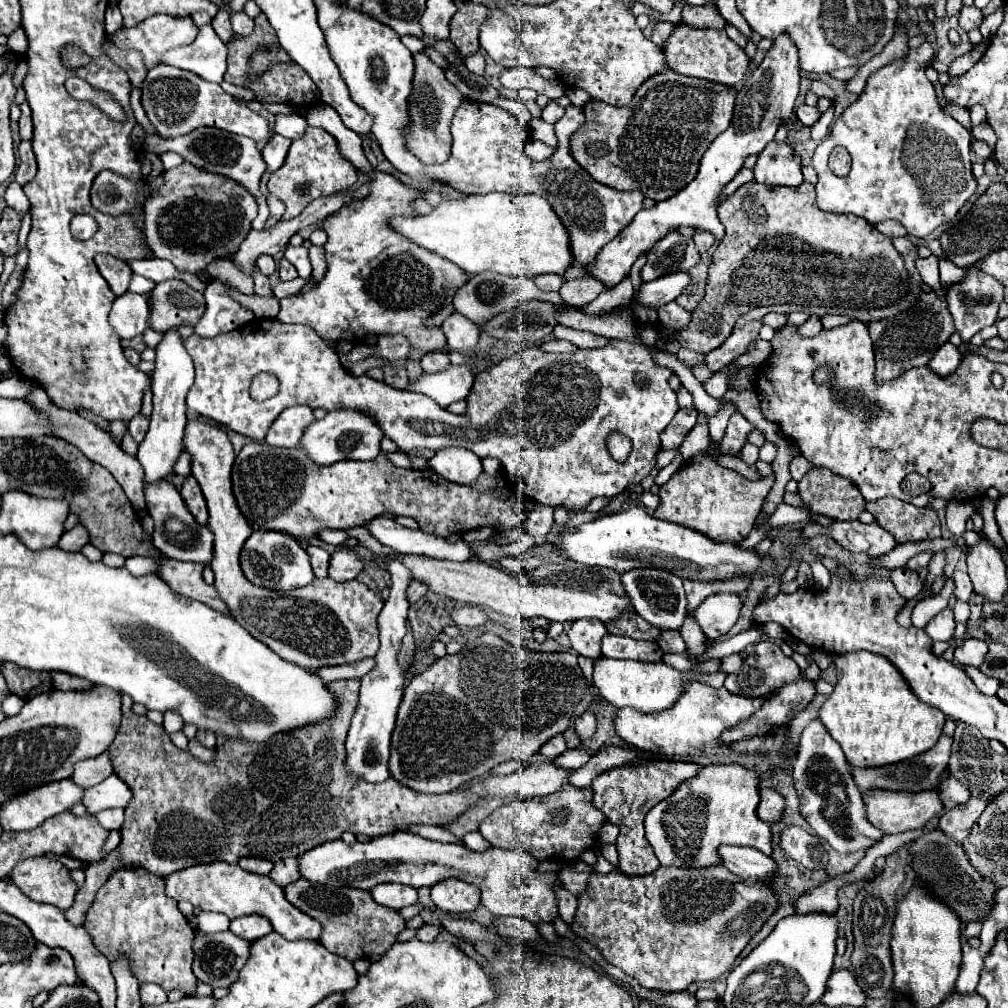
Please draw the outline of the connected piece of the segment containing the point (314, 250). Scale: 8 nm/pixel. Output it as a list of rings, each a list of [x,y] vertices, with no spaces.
[[[311,246],[309,249],[309,259],[312,265],[312,278],[319,282],[327,270],[327,263],[324,255],[324,248]]]

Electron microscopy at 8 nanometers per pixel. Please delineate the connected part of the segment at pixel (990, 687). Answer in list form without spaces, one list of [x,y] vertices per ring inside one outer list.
[[[965,665],[965,667],[961,667],[971,679],[973,679],[973,683],[977,685],[977,689],[981,691],[981,693],[985,693],[985,695],[995,695],[997,693],[997,689],[999,689],[999,683],[997,683],[997,679],[991,679],[991,677],[985,677],[977,667],[973,667],[973,665]]]

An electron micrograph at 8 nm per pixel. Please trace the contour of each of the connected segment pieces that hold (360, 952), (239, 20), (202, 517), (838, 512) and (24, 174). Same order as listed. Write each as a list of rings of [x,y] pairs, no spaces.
[[[299,879],[284,888],[285,897],[299,911],[317,919],[325,933],[321,935],[321,943],[331,951],[349,961],[357,961],[363,957],[371,957],[375,953],[385,953],[395,937],[405,929],[405,921],[397,911],[377,905],[369,891],[353,889],[353,887],[327,887],[321,883],[313,883],[307,879]]]
[[[244,11],[232,14],[230,21],[235,34],[246,37],[253,32],[254,19],[250,18]]]
[[[193,477],[185,479],[185,483],[181,487],[181,497],[187,503],[189,511],[193,513],[193,517],[201,523],[207,523],[207,503],[201,493],[201,487],[197,485],[197,481]]]
[[[813,467],[799,481],[799,495],[807,509],[811,509],[813,513],[831,517],[835,521],[857,521],[859,513],[865,511],[865,499],[859,493],[859,489],[847,477],[839,477],[833,471],[823,469],[823,467]]]
[[[21,141],[18,149],[20,163],[16,169],[16,181],[19,184],[26,184],[35,177],[37,173],[37,163],[35,163],[35,155],[31,149],[31,141]]]

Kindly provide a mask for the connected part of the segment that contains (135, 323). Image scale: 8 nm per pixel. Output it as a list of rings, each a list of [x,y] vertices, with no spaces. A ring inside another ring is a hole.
[[[123,293],[113,301],[109,313],[109,325],[119,335],[119,339],[133,339],[147,329],[149,303],[145,295]]]

